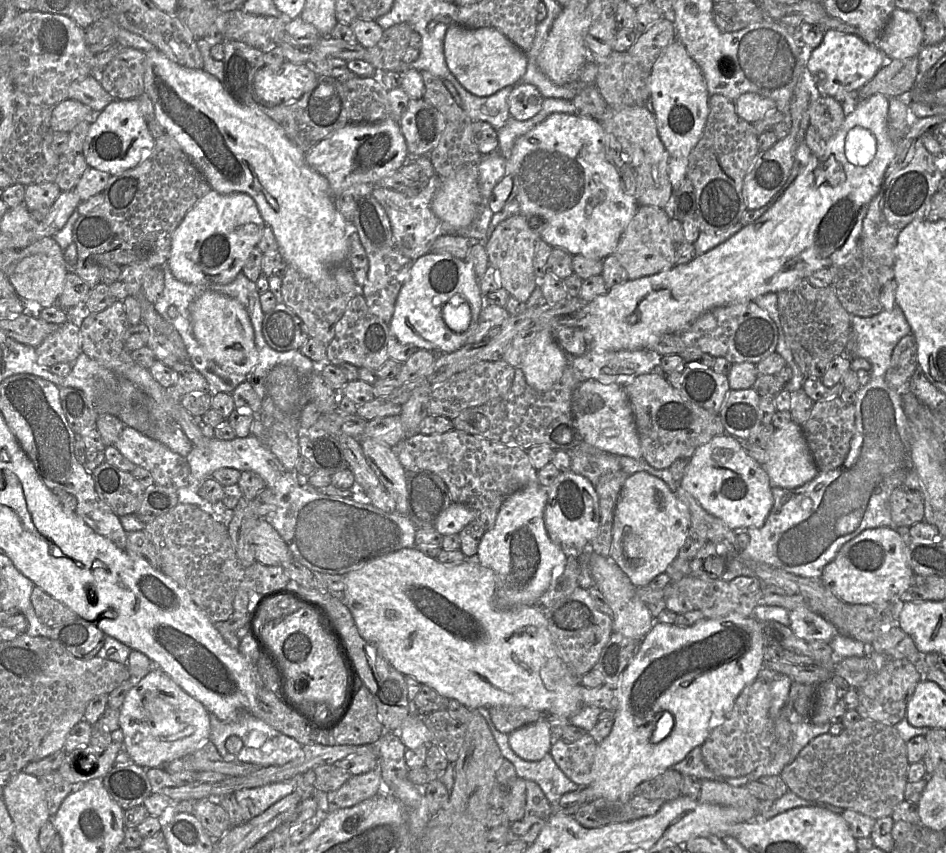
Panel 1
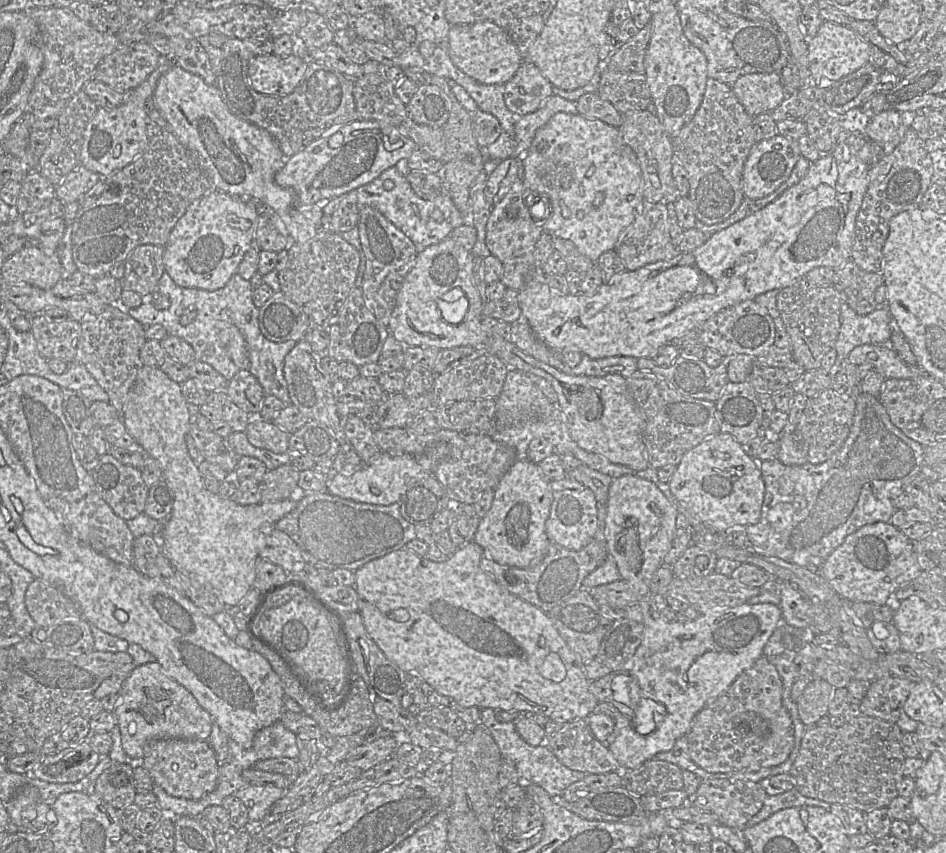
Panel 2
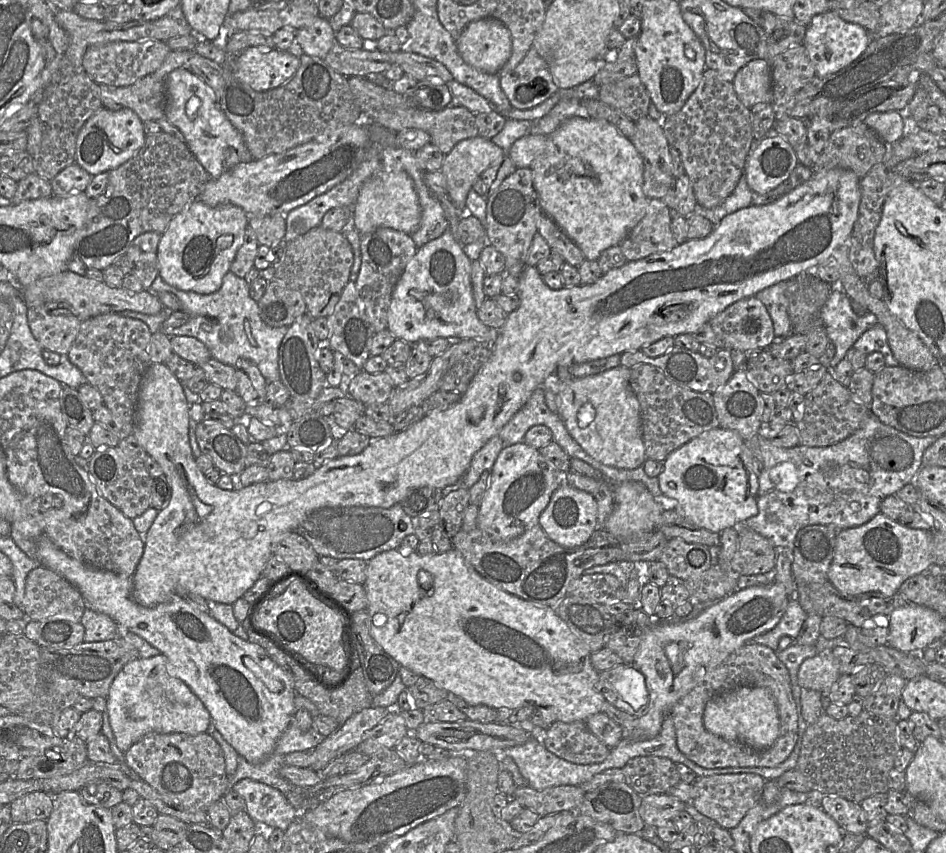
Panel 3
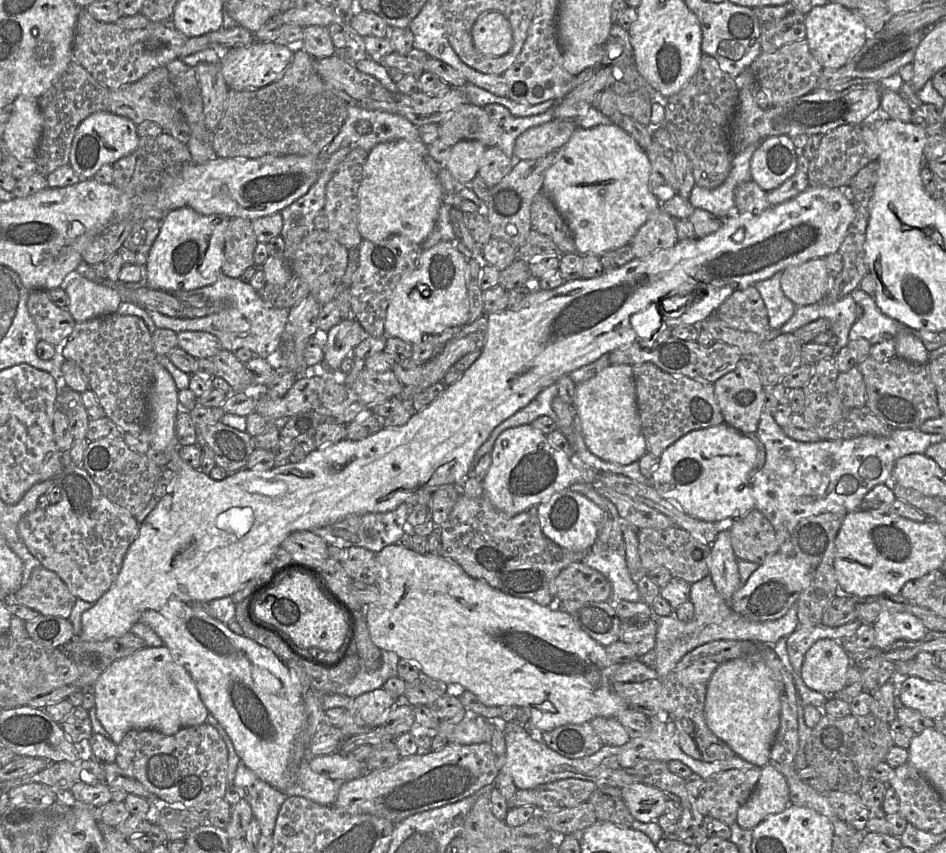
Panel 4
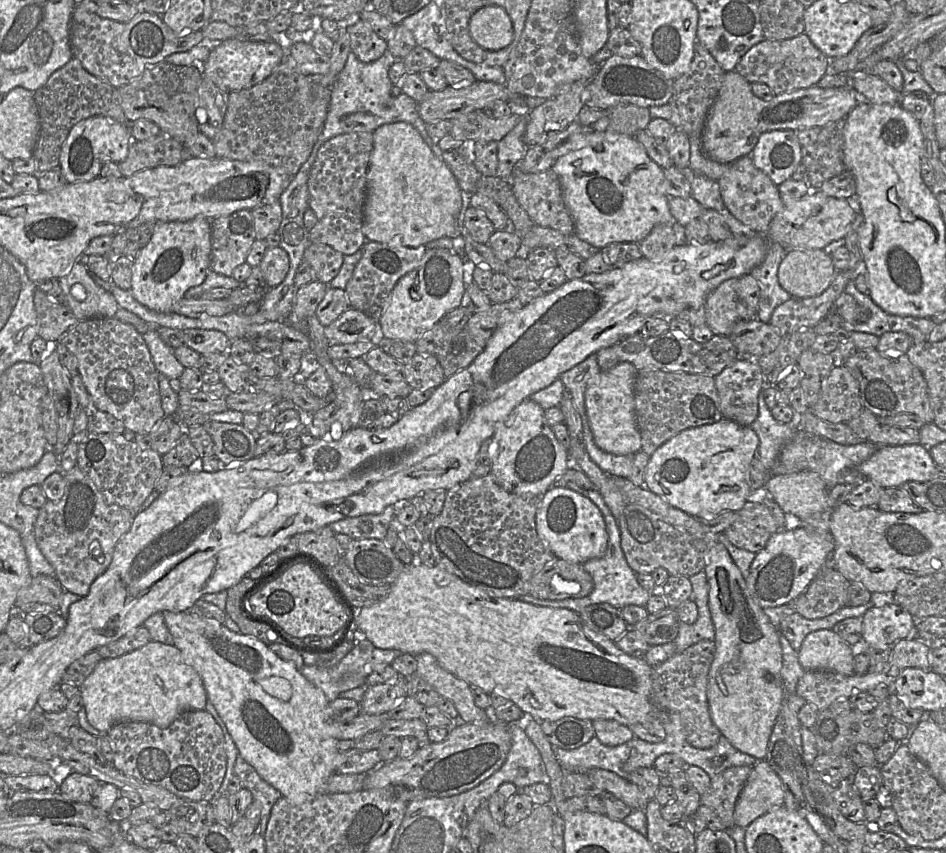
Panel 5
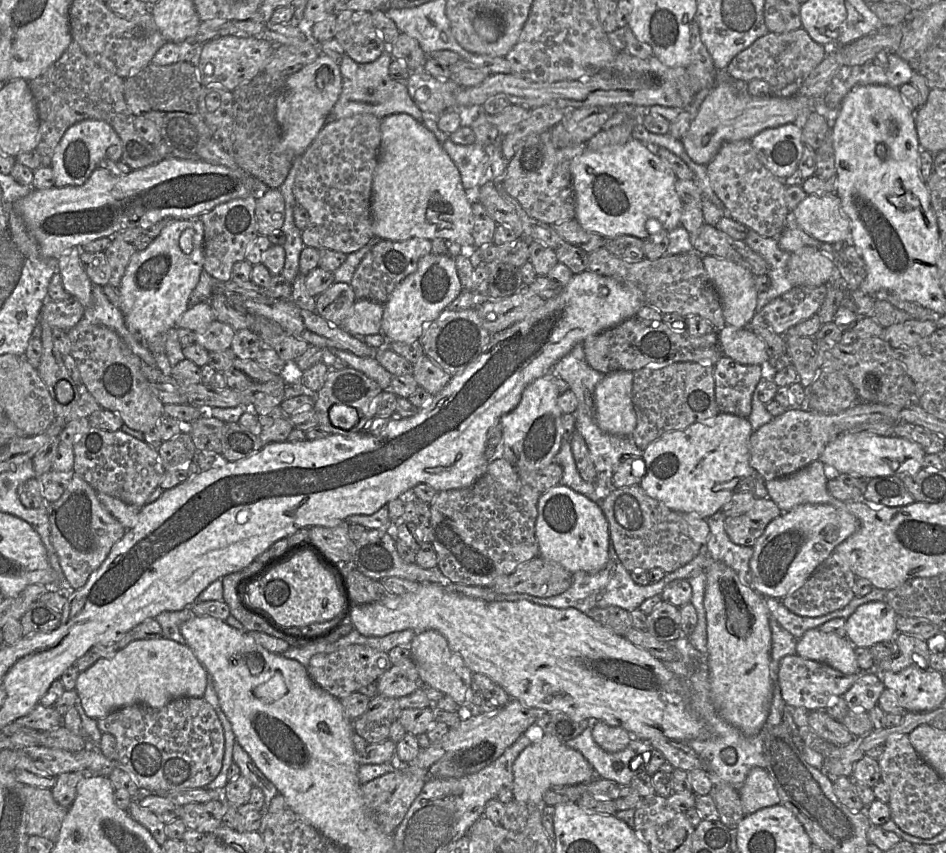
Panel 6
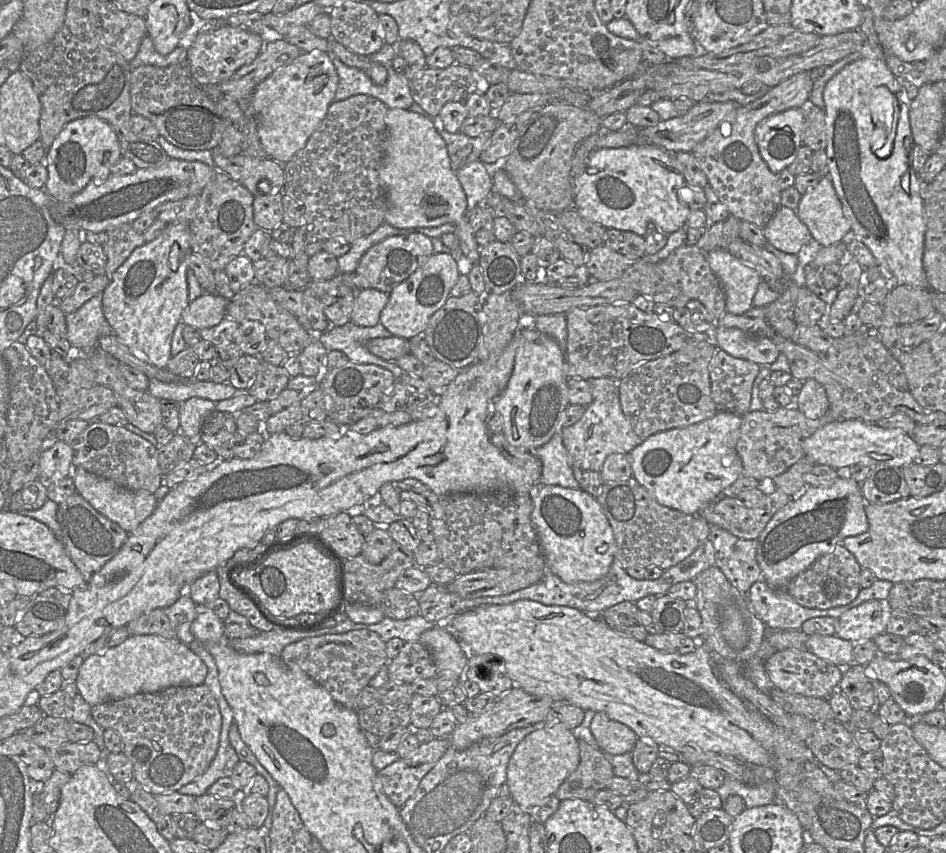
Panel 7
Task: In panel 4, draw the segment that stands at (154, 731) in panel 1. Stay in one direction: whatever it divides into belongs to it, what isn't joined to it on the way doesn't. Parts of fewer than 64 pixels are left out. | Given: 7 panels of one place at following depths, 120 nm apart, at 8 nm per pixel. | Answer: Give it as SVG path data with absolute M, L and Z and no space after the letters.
M166 645L144 647L135 653L114 661L96 680L92 687L96 716L110 735L114 744L119 744L130 730L156 730L172 735L185 727L198 726L207 722L209 714L200 698L195 682L187 670L176 662Z

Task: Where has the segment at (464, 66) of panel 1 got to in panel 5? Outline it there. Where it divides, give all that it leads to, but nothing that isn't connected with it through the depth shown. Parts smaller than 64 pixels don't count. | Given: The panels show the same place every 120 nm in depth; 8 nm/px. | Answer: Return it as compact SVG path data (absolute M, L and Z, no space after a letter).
M488 5L477 10L470 18L469 31L473 40L482 48L498 51L513 40L512 21L504 8Z

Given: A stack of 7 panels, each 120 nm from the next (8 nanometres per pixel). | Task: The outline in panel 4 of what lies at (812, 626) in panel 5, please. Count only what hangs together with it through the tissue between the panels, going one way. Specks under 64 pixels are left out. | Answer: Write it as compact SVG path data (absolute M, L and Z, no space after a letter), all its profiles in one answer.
M856 618L838 627L829 627L822 623L813 627L799 625L793 633L786 637L787 651L794 672L801 674L805 654L816 641L823 638L841 641L843 638L853 634L861 624L861 621Z

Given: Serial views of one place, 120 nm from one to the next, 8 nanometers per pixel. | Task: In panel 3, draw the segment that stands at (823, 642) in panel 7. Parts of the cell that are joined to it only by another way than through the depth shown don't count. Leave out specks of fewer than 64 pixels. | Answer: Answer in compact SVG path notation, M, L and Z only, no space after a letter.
M824 649L803 661L798 672L798 684L802 689L821 692L823 698L827 699L840 676L832 649Z

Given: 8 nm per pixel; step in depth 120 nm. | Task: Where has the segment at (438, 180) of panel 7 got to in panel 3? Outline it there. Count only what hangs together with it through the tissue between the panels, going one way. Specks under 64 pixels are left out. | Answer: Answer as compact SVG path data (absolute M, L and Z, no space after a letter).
M403 171L378 173L367 179L353 206L354 228L365 235L378 228L391 228L408 235L420 224L421 209L412 179Z

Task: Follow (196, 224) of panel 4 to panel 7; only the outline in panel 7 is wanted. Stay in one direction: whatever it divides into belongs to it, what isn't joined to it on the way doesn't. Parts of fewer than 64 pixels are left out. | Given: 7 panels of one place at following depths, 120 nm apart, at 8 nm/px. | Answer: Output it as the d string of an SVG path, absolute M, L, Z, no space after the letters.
M189 223L168 225L156 239L136 248L103 291L103 313L117 338L140 360L164 369L171 359L174 330L189 306L187 270L193 250Z

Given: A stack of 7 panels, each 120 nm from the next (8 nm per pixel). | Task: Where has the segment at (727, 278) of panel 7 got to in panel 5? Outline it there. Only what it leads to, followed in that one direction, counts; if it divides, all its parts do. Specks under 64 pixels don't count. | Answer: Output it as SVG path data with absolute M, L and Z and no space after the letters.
M737 278L722 282L706 300L706 325L714 335L728 337L734 325L742 320L737 311L737 282Z

